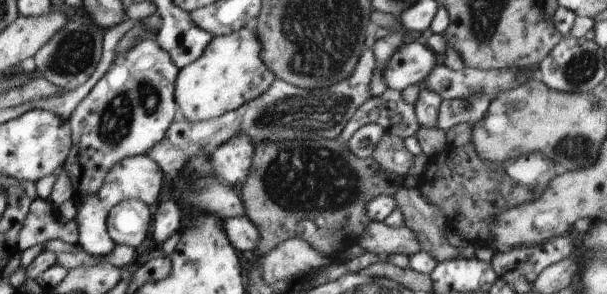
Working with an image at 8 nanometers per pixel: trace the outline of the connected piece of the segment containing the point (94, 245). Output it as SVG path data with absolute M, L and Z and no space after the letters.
M148 154L129 157L121 161L111 170L105 179L105 185L95 195L87 195L83 202L78 202L77 225L80 227L80 243L82 249L90 256L105 258L115 249L116 243L109 235L107 221L110 213L127 199L139 199L147 205L153 205L163 187L163 169Z

